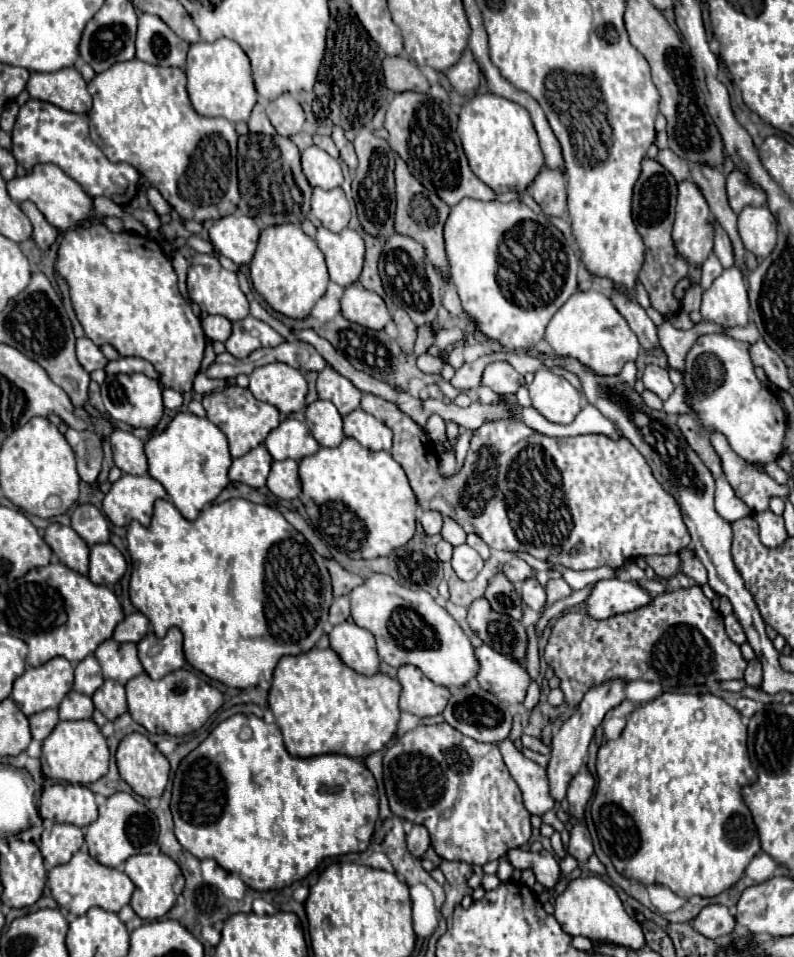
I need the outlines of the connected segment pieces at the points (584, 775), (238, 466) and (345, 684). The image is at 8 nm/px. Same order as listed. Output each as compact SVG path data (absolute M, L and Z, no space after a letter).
M583 768L583 770L573 778L573 782L569 784L569 792L567 792L569 814L571 814L575 820L583 820L587 802L589 802L594 795L595 785L595 779L585 768Z
M261 444L257 448L249 450L249 454L233 460L233 464L229 468L229 478L233 482L241 482L251 488L263 488L269 468L271 468L271 462L273 462L271 454Z
M327 648L327 650L309 650L299 656L285 656L275 668L273 684L269 690L269 708L277 720L277 726L283 732L285 748L291 756L299 758L311 758L319 754L345 754L351 758L367 758L369 754L383 750L387 742L393 738L397 724L399 724L399 694L401 684L383 674L377 672L373 676L357 674L355 670L343 666L339 656Z

